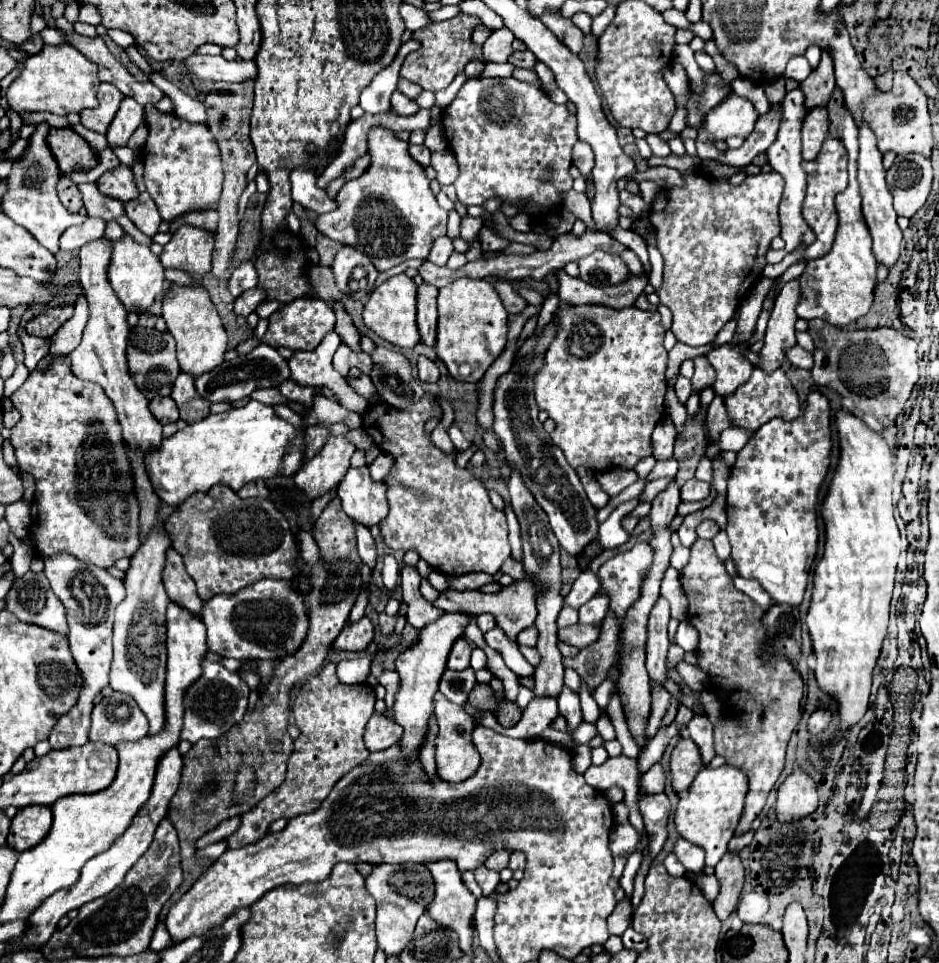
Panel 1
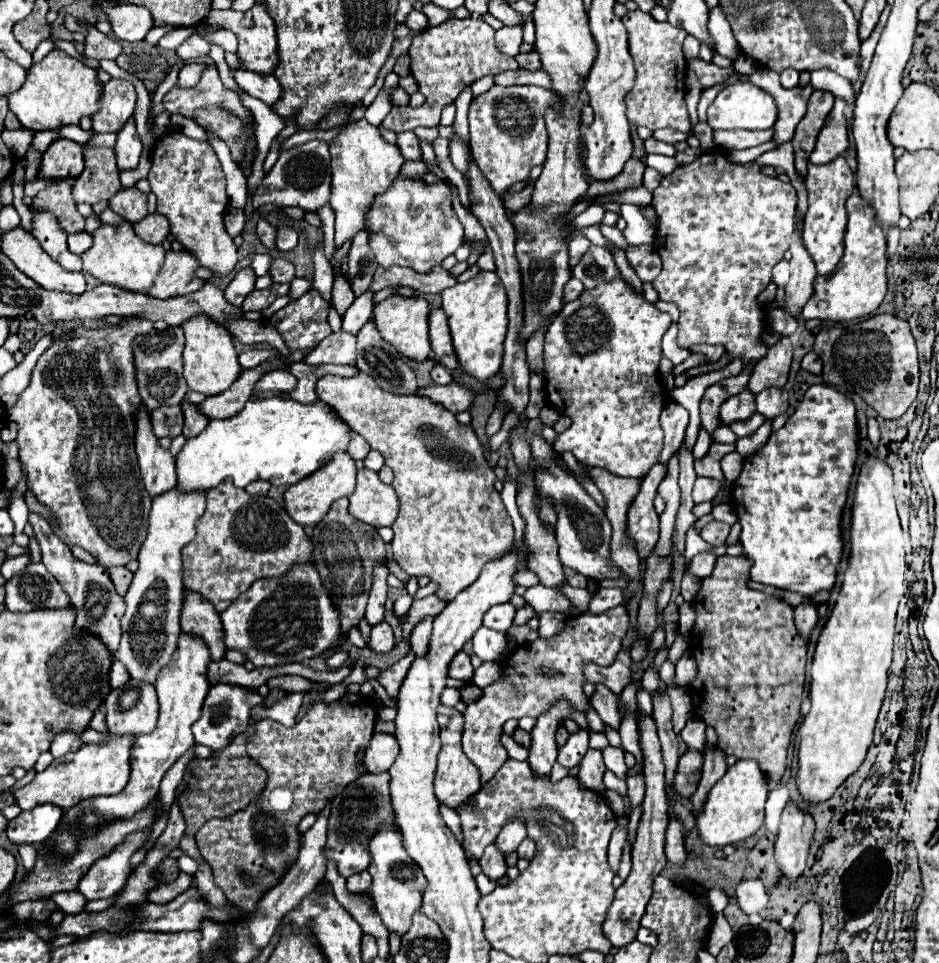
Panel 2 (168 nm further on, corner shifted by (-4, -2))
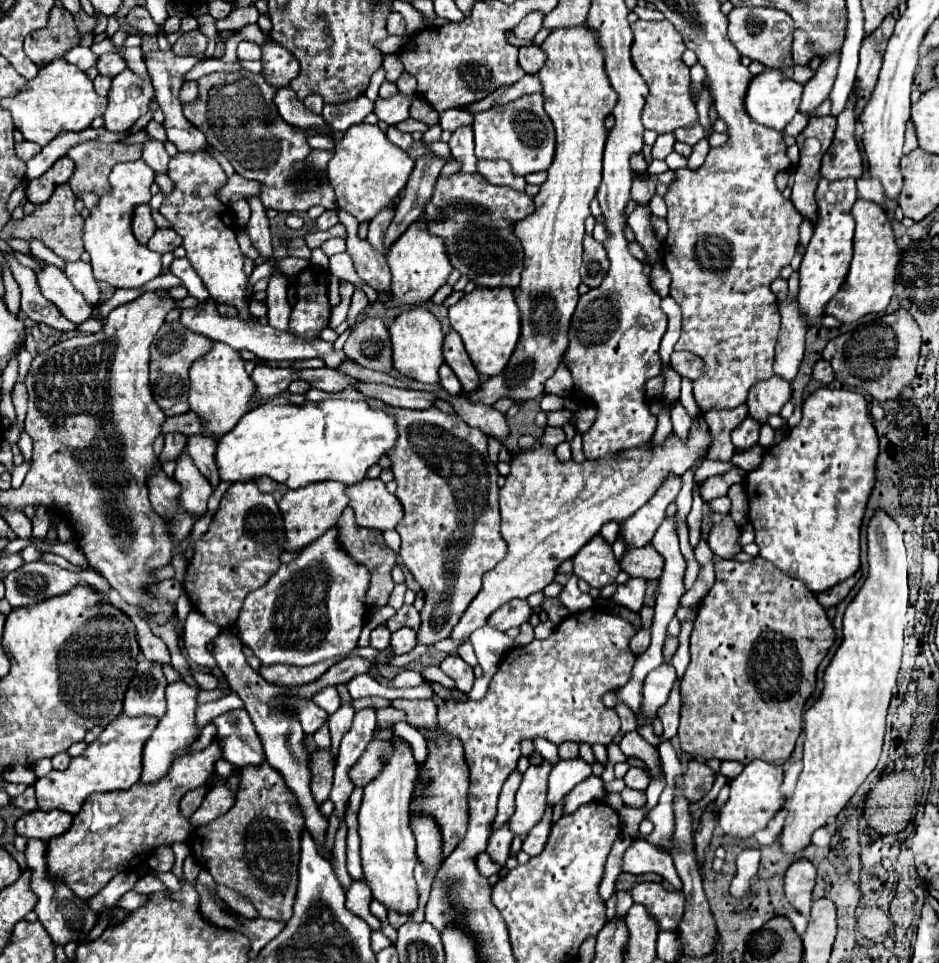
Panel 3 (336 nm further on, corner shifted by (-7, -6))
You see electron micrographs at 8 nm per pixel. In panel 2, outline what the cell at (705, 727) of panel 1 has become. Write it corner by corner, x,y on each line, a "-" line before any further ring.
706,748
704,768
702,768
702,780
700,780
700,784
698,784
696,794
690,798
692,804
694,804
694,808
692,808
694,814
700,814
700,812
702,812
710,788
712,788
712,786
724,776
724,772
728,770
724,758
726,758
726,756
724,756
722,750
708,750
708,748

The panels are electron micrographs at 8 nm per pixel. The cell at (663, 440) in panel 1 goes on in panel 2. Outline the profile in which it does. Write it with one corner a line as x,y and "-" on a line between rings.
654,464
654,468
644,476
640,492
628,510
626,534
634,540
638,556
644,562
658,542
658,514
654,510
654,498
664,476
666,468
662,464

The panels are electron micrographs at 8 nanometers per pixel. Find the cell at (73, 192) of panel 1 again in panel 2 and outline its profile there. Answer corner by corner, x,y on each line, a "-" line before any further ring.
60,180
50,184
48,188
40,190
34,198
30,208
38,208
38,210
48,210
56,216
60,228
66,234
76,234
84,230
84,218
82,214
76,210
76,202
72,200
72,192
70,192
70,182
68,180

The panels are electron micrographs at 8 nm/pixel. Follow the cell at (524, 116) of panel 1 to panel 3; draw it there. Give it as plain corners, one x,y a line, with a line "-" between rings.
527,94
509,104
477,112
473,120
475,156
485,160
507,160
513,174
527,176
531,172
547,170
555,154
555,130
543,110
543,94

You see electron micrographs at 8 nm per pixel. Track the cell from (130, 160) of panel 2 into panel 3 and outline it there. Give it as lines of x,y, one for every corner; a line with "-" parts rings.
139,158
133,162
117,164
111,174
111,192
101,196
99,206
91,210
91,216
85,220
83,230
83,242
85,250
91,254
91,266
95,280
101,280
113,288
141,288
153,278
157,278
163,270
161,254
151,252
145,244
139,244
131,232
131,214
133,208
149,202
151,198
151,184
153,184
155,172

